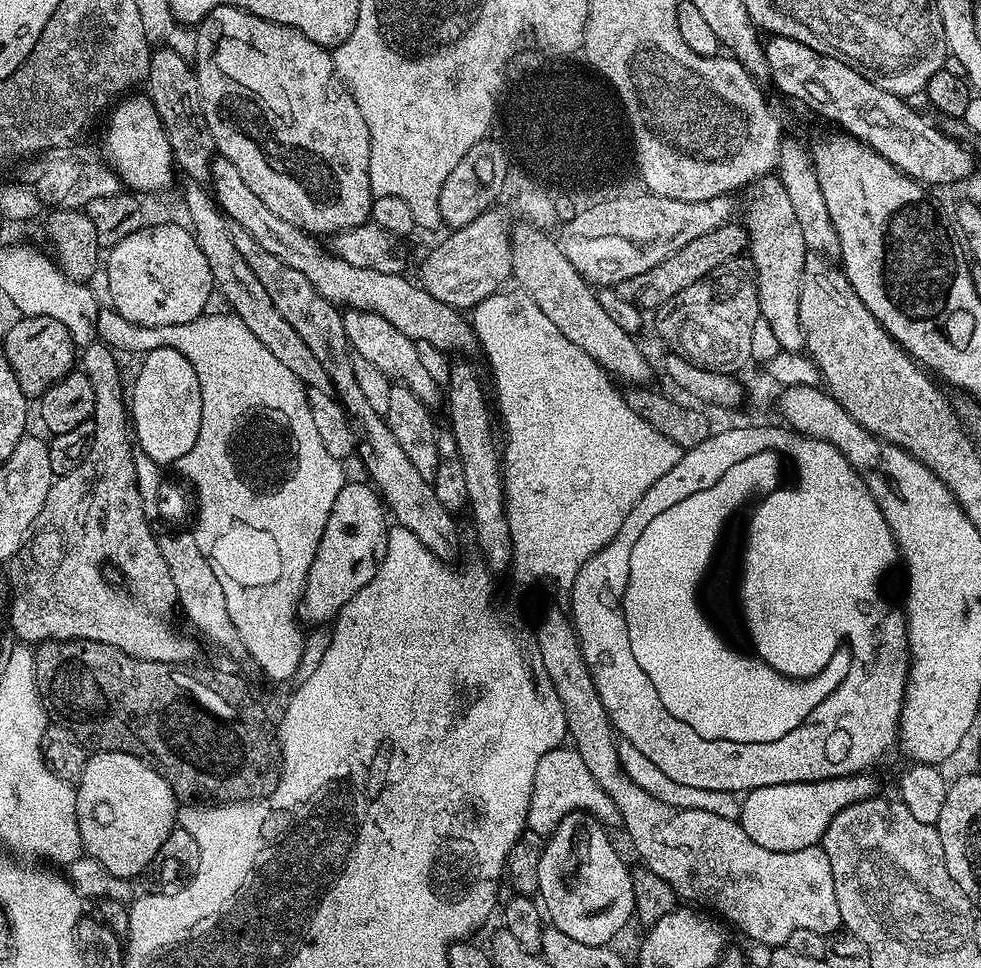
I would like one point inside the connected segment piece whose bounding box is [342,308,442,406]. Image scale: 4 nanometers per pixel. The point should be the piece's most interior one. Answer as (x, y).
(369, 335)

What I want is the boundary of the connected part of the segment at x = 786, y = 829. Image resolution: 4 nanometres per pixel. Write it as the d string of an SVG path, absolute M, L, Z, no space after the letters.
M872 774L829 776L815 784L762 786L743 797L738 823L750 838L754 838L754 842L758 842L758 846L766 846L766 850L806 850L806 846L817 846L823 841L826 826L830 826L846 806L871 800L876 795L876 780Z

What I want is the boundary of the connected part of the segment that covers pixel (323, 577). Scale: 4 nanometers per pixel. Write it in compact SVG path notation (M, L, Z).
M344 483L342 490L338 490L338 498L334 498L330 518L326 518L299 607L303 619L308 619L312 624L327 625L335 621L342 606L346 606L346 602L350 602L350 598L354 598L362 586L370 583L384 560L390 527L386 505L371 483L363 483Z

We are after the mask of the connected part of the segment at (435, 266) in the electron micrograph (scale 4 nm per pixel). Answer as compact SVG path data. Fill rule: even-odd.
M496 210L483 212L465 228L449 231L441 244L436 244L420 264L418 283L438 302L457 310L471 310L509 283L512 275L512 241L506 242L506 254L500 254L500 232L506 221Z

